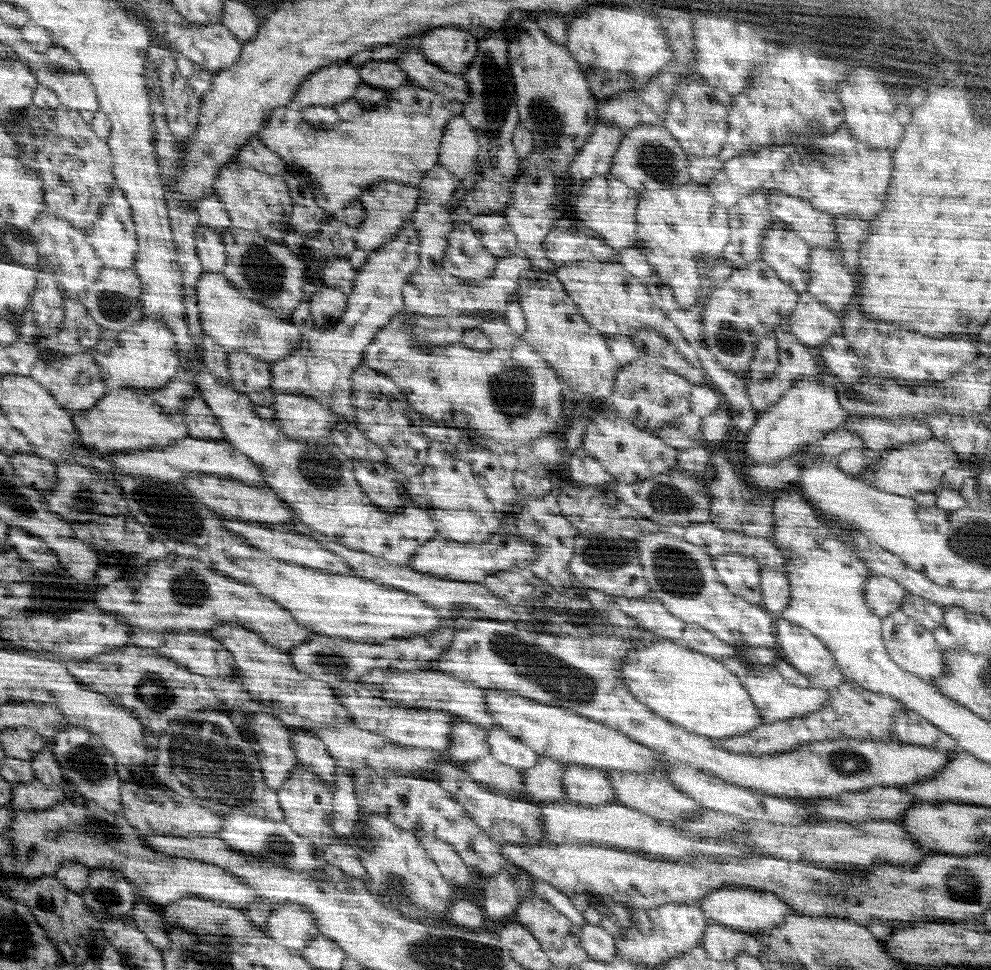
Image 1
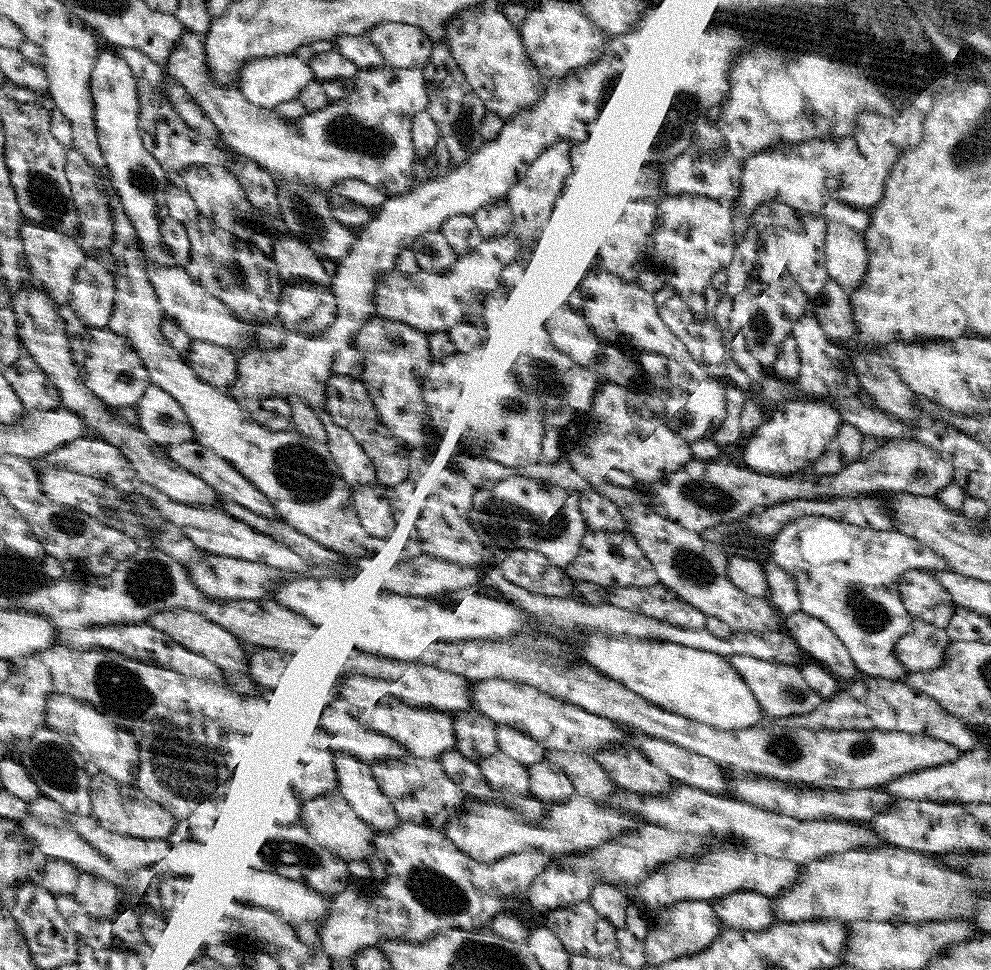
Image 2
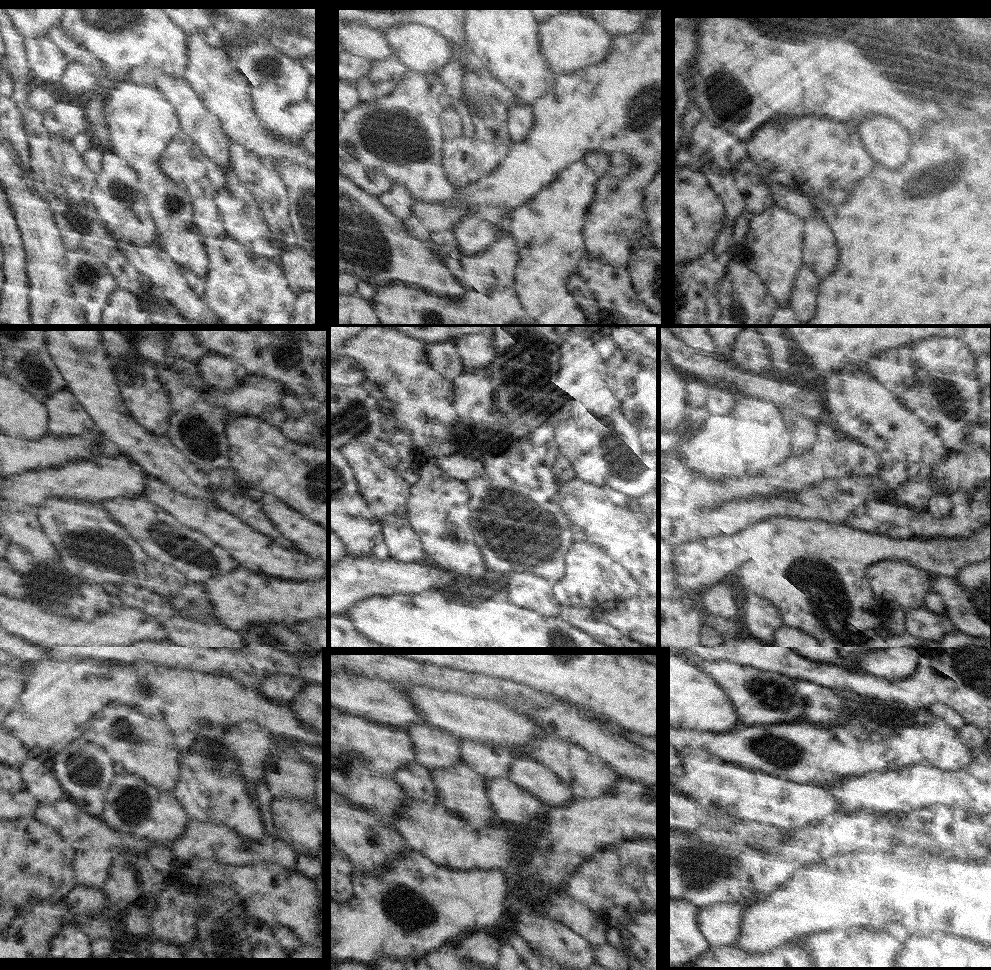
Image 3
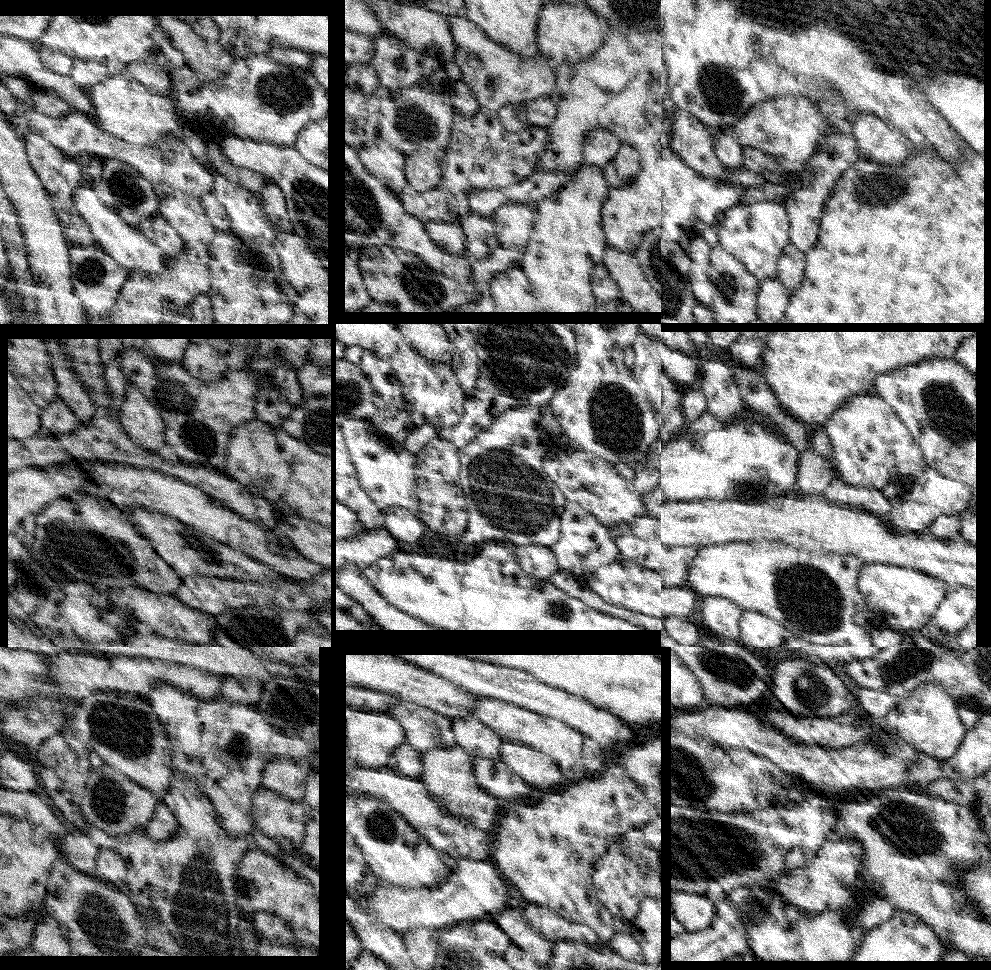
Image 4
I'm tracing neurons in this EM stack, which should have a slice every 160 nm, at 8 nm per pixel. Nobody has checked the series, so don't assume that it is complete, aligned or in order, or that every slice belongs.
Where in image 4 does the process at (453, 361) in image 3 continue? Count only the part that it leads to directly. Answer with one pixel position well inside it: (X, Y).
(429, 337)

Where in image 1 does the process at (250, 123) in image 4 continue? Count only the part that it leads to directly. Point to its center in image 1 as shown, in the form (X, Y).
(335, 86)

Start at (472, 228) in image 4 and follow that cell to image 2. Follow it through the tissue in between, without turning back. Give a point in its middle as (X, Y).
(464, 234)

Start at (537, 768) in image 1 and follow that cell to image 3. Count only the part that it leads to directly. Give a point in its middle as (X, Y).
(513, 803)

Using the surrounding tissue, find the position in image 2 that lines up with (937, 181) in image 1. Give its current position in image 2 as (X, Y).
(954, 176)

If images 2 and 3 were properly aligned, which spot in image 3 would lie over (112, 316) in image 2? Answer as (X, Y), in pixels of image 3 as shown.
(147, 335)

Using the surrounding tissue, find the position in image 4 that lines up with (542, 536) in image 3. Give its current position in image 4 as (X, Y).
(540, 505)

